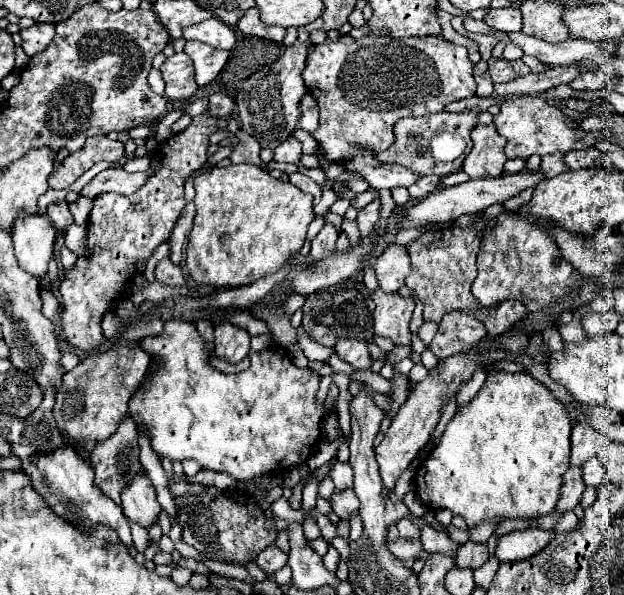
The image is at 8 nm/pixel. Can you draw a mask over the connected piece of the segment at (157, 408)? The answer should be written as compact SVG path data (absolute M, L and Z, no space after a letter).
M174 319L164 323L164 333L158 337L144 337L140 347L154 359L154 375L148 369L144 385L128 403L128 415L140 433L148 433L152 449L170 461L194 459L204 469L222 471L238 481L248 481L280 467L294 467L304 463L320 435L322 409L314 405L320 377L310 369L296 367L282 347L252 351L250 369L236 375L224 375L210 367L212 351L198 335L194 323Z

